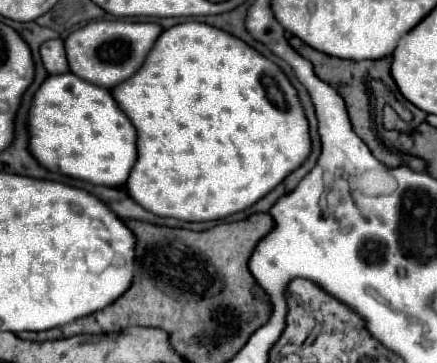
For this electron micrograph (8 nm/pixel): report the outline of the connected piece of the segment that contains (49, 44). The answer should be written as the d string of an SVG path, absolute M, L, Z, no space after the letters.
M53 39L45 41L41 45L41 59L45 63L45 69L55 75L55 73L67 73L67 53L63 47L63 39Z

